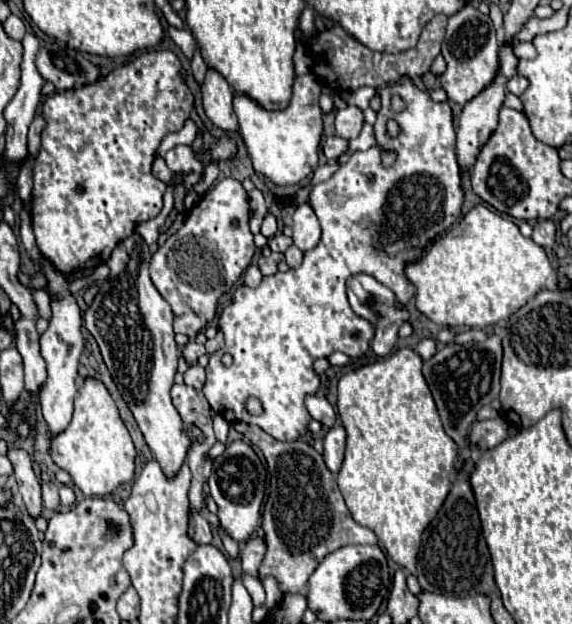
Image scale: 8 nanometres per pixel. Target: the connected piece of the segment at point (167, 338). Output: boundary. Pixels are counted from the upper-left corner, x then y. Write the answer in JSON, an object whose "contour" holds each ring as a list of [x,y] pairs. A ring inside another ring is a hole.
{"contour":[[[132,233],[118,243],[110,255],[110,283],[112,287],[100,291],[84,315],[84,325],[96,339],[104,363],[118,385],[126,405],[130,407],[140,431],[166,475],[174,475],[186,459],[190,441],[182,433],[182,419],[170,401],[170,387],[174,383],[178,365],[178,347],[172,331],[172,309],[150,281],[150,249]]]}

